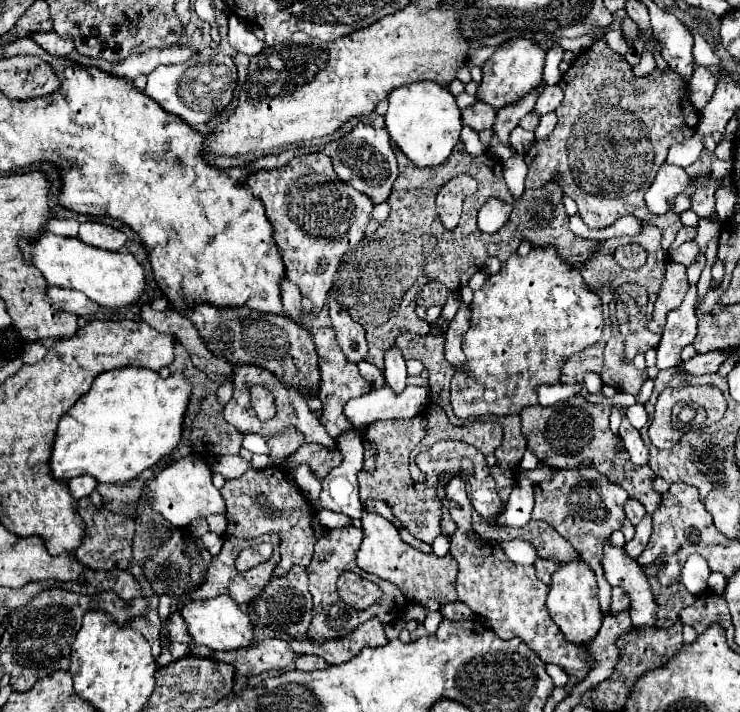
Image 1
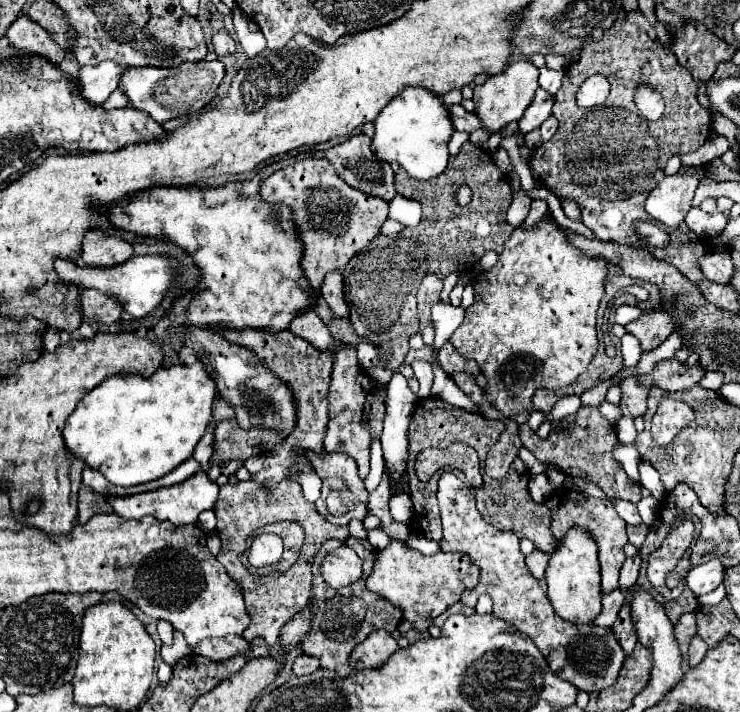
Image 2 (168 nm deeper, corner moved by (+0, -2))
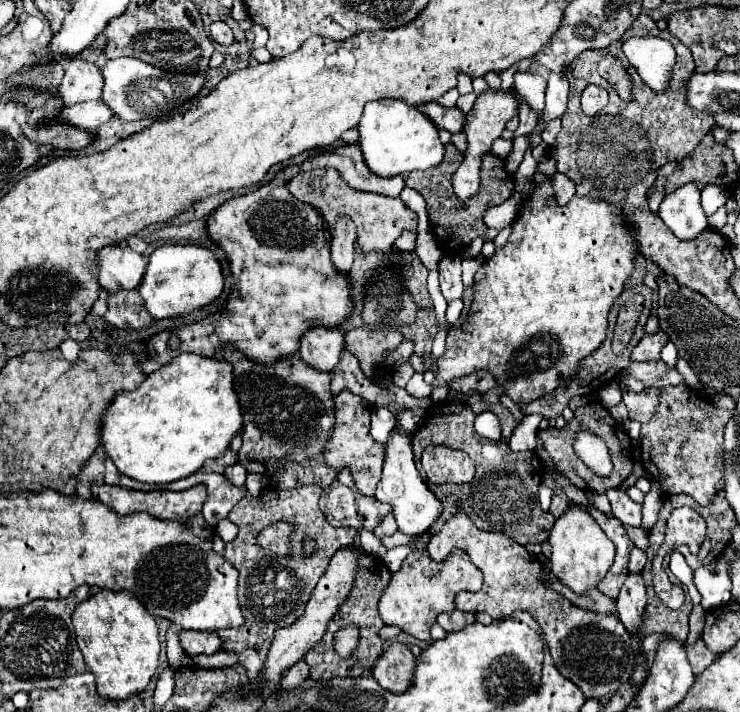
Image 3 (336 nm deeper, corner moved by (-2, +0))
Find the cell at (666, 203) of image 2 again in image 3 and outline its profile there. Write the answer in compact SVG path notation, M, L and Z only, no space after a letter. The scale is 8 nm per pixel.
M686 183L668 193L660 203L658 217L680 239L694 239L708 227L696 183Z

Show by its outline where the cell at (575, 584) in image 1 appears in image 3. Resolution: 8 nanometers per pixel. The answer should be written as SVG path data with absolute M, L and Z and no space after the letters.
M578 505L568 507L566 513L556 519L548 543L552 547L550 555L552 575L576 595L584 595L586 591L594 589L608 573L614 559L614 543L606 537L606 533L598 527L598 523Z

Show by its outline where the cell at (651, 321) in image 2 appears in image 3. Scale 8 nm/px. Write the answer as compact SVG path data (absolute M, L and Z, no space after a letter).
M664 331L646 333L640 343L632 351L632 361L658 361L662 347L668 343L668 335Z

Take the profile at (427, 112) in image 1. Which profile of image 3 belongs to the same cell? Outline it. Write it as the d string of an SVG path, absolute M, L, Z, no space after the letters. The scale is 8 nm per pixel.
M382 99L368 103L358 123L358 131L364 161L380 177L428 171L444 159L444 145L438 137L438 127L416 105L408 105L404 99Z

